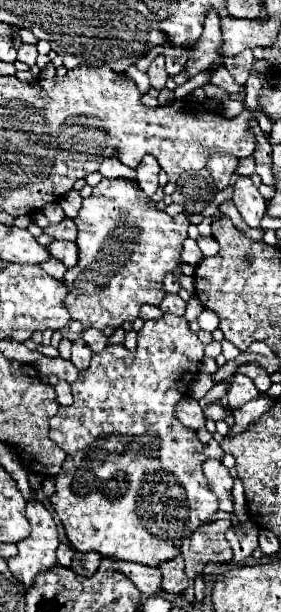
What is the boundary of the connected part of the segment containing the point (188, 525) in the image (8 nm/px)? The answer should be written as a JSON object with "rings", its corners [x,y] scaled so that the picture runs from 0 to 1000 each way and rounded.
{"rings":[[[584,513],[562,523],[512,526],[477,575],[427,562],[377,565],[327,582],[320,598],[256,627],[263,660],[221,663],[178,686],[178,716],[235,739],[228,765],[192,781],[199,807],[178,820],[278,902],[349,902],[377,912],[569,925],[626,912],[648,882],[776,837],[776,814],[740,797],[719,755],[726,748],[797,745],[797,735],[769,719],[719,729],[698,706],[626,686],[626,657],[669,647],[719,585],[726,562],[676,539],[676,526],[648,516]]]}

